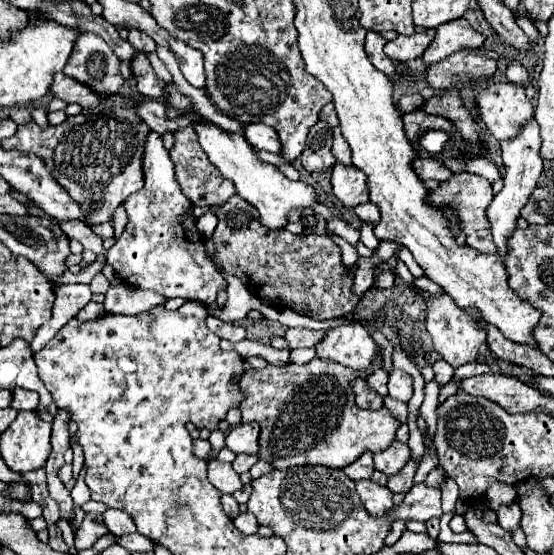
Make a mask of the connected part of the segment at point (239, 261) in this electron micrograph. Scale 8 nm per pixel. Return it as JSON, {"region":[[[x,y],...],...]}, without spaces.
{"region":[[[232,196],[222,204],[216,216],[218,226],[212,236],[216,244],[216,264],[228,274],[238,276],[260,300],[292,304],[298,312],[316,320],[340,318],[356,308],[358,298],[352,294],[354,278],[344,278],[340,248],[330,236],[312,234],[302,244],[298,236],[286,230],[268,230],[260,224],[256,208],[240,196]]]}

